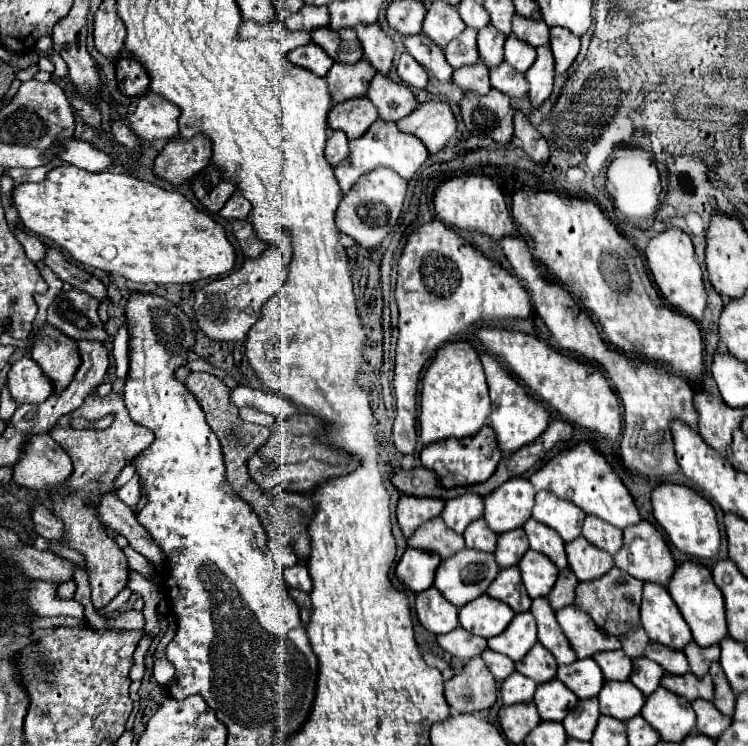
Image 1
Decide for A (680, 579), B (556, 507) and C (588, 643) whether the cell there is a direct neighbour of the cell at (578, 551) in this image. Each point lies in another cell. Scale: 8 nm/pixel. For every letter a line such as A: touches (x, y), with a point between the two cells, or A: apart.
A: apart
B: touches (574, 539)
C: apart

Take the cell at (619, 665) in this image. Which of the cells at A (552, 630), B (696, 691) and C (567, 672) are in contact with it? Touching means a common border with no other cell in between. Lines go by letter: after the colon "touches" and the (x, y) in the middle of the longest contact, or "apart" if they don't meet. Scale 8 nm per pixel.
A: apart
B: apart
C: touches (599, 667)

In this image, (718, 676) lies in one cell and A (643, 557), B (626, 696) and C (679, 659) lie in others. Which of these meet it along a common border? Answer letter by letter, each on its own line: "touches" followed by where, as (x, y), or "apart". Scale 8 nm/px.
A: apart
B: apart
C: apart

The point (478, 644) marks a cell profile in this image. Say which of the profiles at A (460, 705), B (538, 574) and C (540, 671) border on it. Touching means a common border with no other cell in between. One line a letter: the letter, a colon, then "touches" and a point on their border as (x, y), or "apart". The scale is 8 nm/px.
A: touches (470, 658)
B: apart
C: apart

